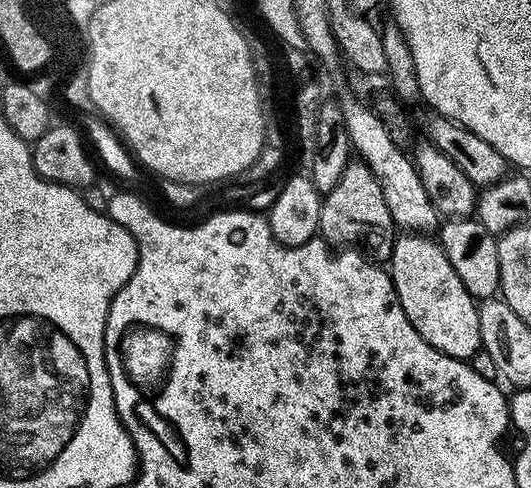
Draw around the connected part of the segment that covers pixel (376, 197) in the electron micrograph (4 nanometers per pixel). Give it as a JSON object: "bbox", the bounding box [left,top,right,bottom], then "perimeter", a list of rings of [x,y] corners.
{"bbox":[319,159,398,263],"perimeter":[[[359,159],[349,160],[342,177],[329,193],[323,194],[320,203],[319,236],[332,247],[359,247],[369,258],[384,263],[391,258],[394,234],[398,226],[386,207],[382,187],[370,171],[370,167]]]}

